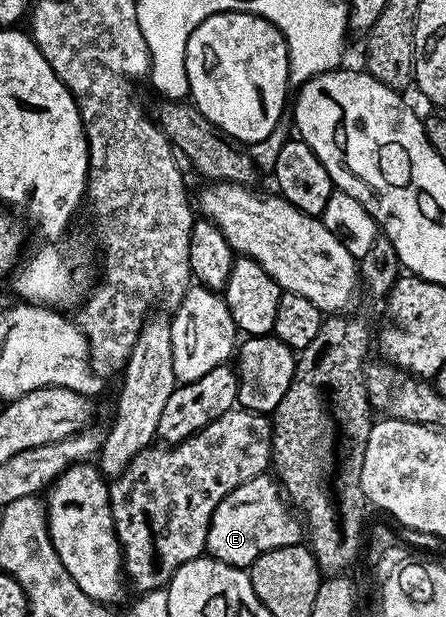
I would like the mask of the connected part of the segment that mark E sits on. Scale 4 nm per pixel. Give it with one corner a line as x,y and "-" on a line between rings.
263,474
236,486
236,490
232,490
232,494
228,494
220,506
216,506
208,526
206,552
225,564
249,569
260,554
273,548
297,544
303,536
303,521
284,499
283,489
277,479
273,475

